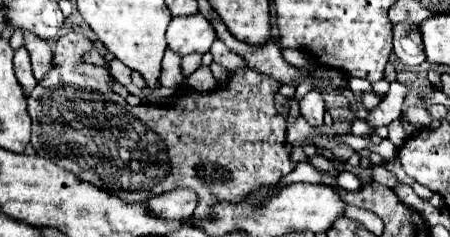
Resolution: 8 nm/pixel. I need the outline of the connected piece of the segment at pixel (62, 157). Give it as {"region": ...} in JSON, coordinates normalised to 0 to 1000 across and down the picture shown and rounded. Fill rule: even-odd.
{"region":[[[158,131],[131,156],[118,283],[60,418],[64,485],[73,502],[69,612],[87,662],[104,662],[180,764],[291,857],[322,848],[393,789],[429,797],[442,831],[433,882],[438,932],[464,932],[464,890],[478,848],[527,857],[558,797],[571,797],[571,781],[607,781],[656,705],[633,637],[633,494],[611,460],[611,392],[624,367],[620,342],[567,308],[562,291],[527,291],[509,300],[504,342],[478,384],[438,392],[411,376],[384,409],[389,426],[411,435],[384,435],[376,451],[336,435],[287,443],[247,376],[238,283],[189,266],[184,232],[202,207],[207,173],[198,173],[180,131]],[[504,772],[518,772],[518,797],[504,797]]]}

